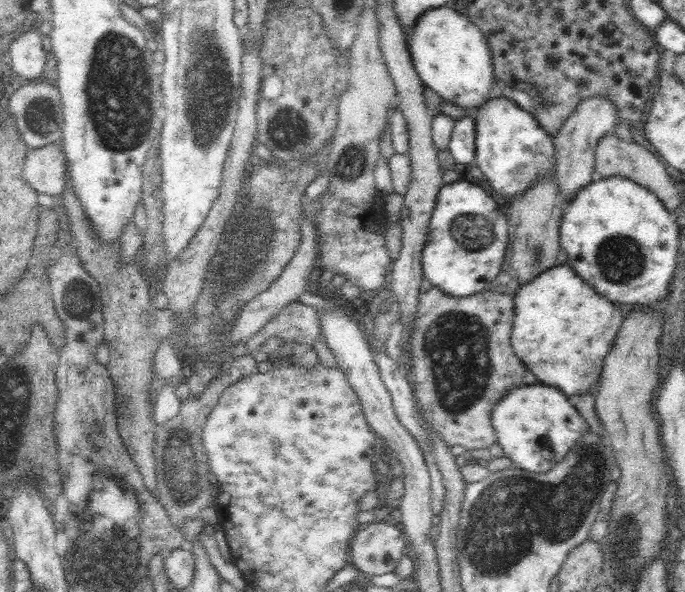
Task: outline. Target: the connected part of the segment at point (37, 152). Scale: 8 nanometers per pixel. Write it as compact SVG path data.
M60 142L28 149L23 168L26 183L38 194L61 196L65 190L67 161Z

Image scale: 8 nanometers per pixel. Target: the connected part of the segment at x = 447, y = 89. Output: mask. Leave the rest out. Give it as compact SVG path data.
M446 3L422 13L407 43L412 64L423 85L434 90L444 101L476 109L495 95L490 93L495 76L486 37L466 14L462 15L456 10L454 3Z

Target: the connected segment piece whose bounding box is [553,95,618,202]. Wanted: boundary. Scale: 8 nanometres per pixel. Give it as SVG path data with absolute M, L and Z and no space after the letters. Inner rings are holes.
M596 95L582 99L576 110L564 122L558 136L553 138L554 149L556 149L556 182L558 182L560 194L566 198L566 202L572 202L576 192L592 182L598 142L608 133L613 133L617 125L617 106L606 95Z

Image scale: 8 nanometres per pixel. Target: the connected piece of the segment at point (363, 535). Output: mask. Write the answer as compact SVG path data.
M386 519L361 526L351 539L350 553L359 570L381 575L395 569L406 545L401 527L397 527L397 519Z

